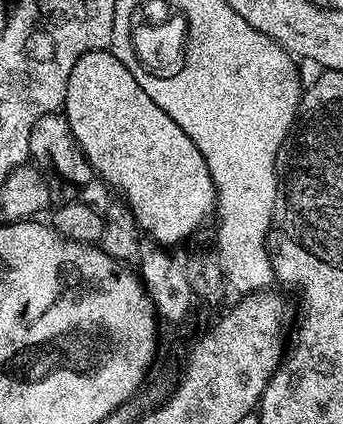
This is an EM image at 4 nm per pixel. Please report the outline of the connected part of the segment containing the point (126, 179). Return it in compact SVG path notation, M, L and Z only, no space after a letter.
M111 50L91 51L82 57L70 69L70 81L66 85L66 97L62 114L68 120L70 133L80 146L80 152L90 161L97 175L116 191L126 204L132 216L136 218L137 228L153 244L164 249L172 249L175 243L188 239L204 223L208 214L213 214L216 205L216 186L210 177L210 169L198 153L198 145L178 129L174 117L162 113L154 101L150 101L150 93L134 81L134 73L118 61Z

